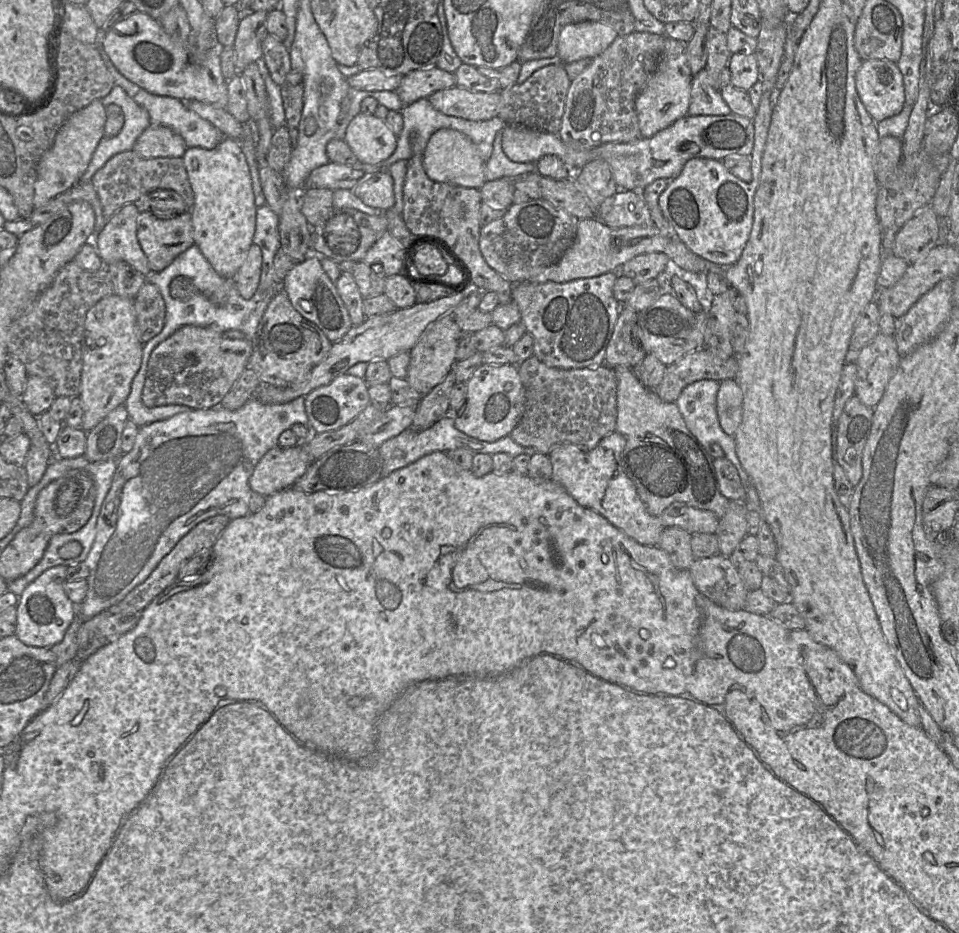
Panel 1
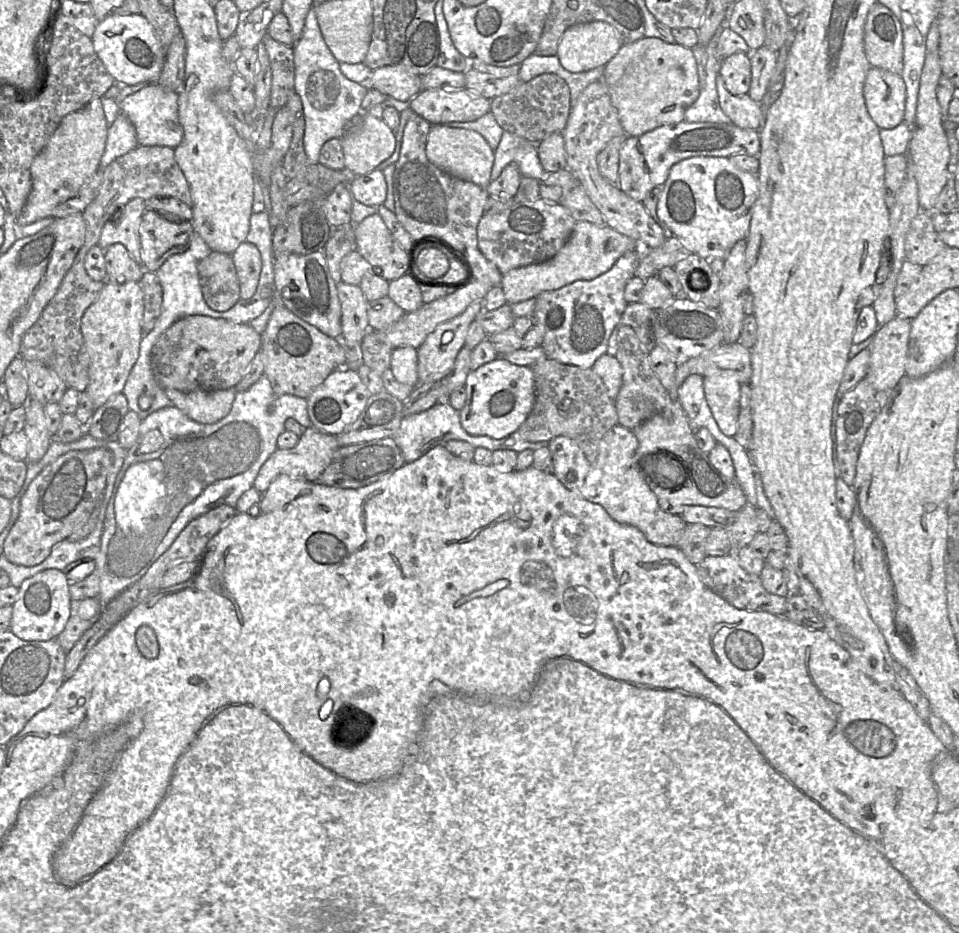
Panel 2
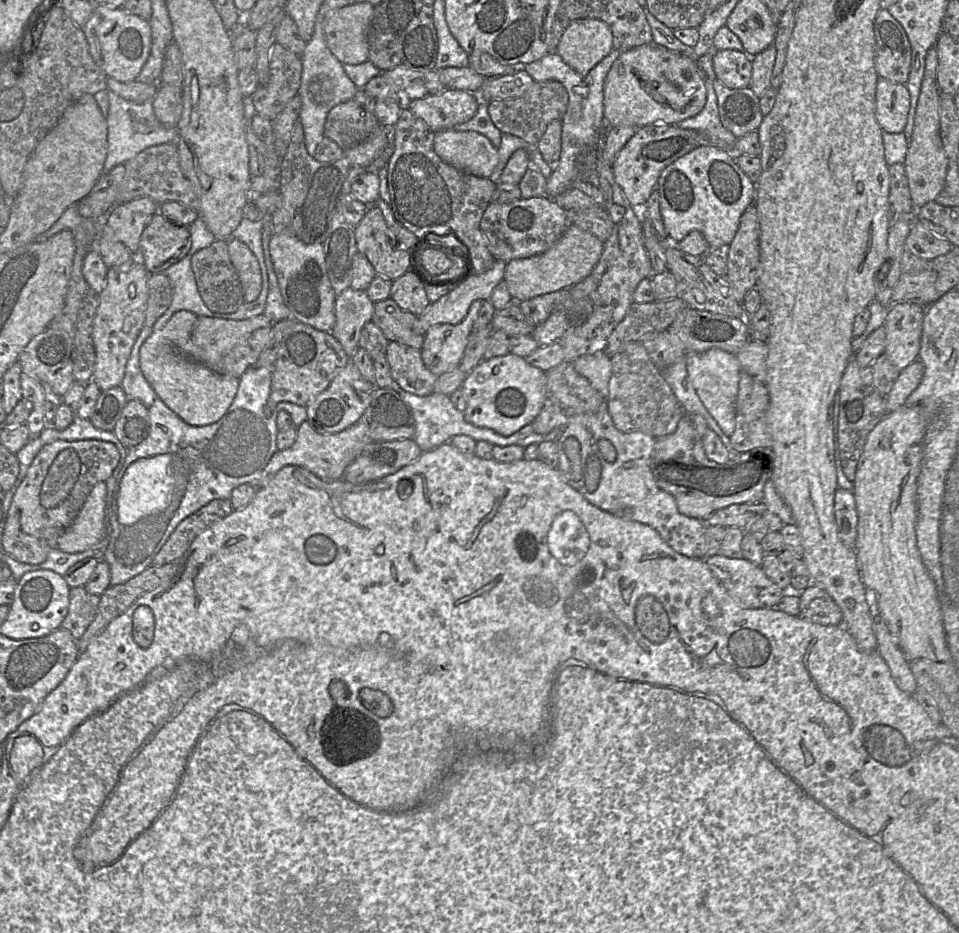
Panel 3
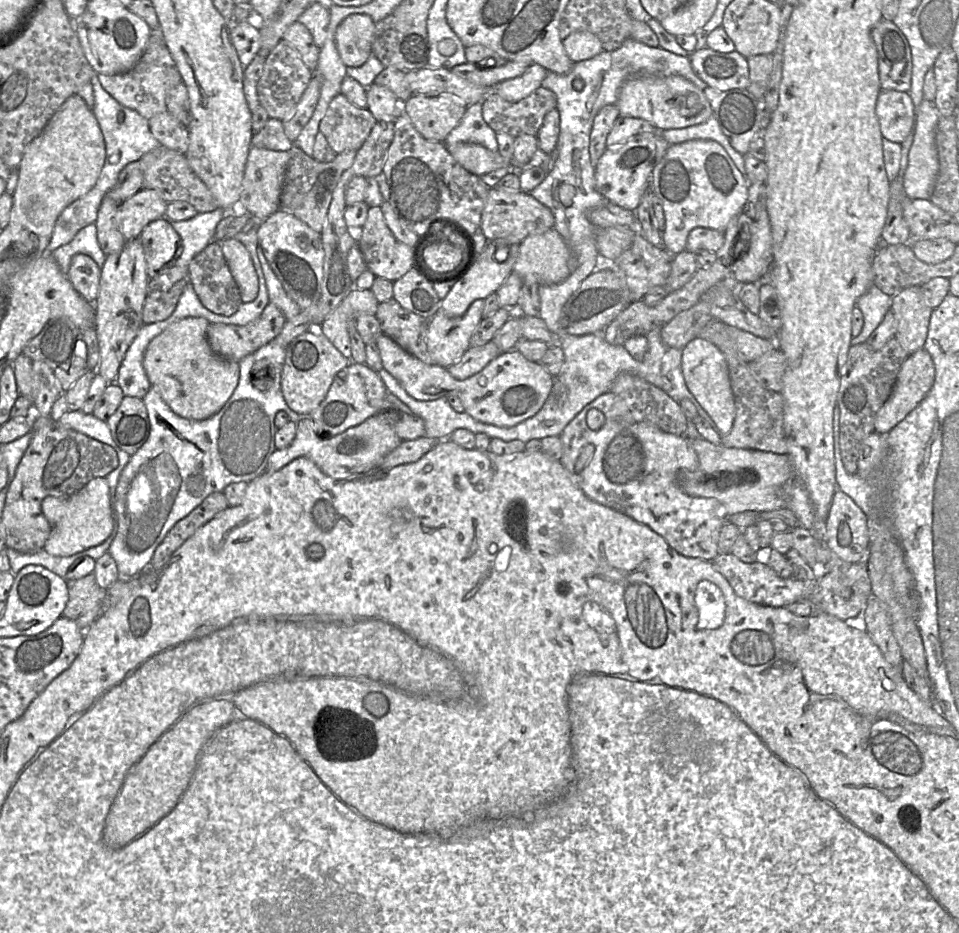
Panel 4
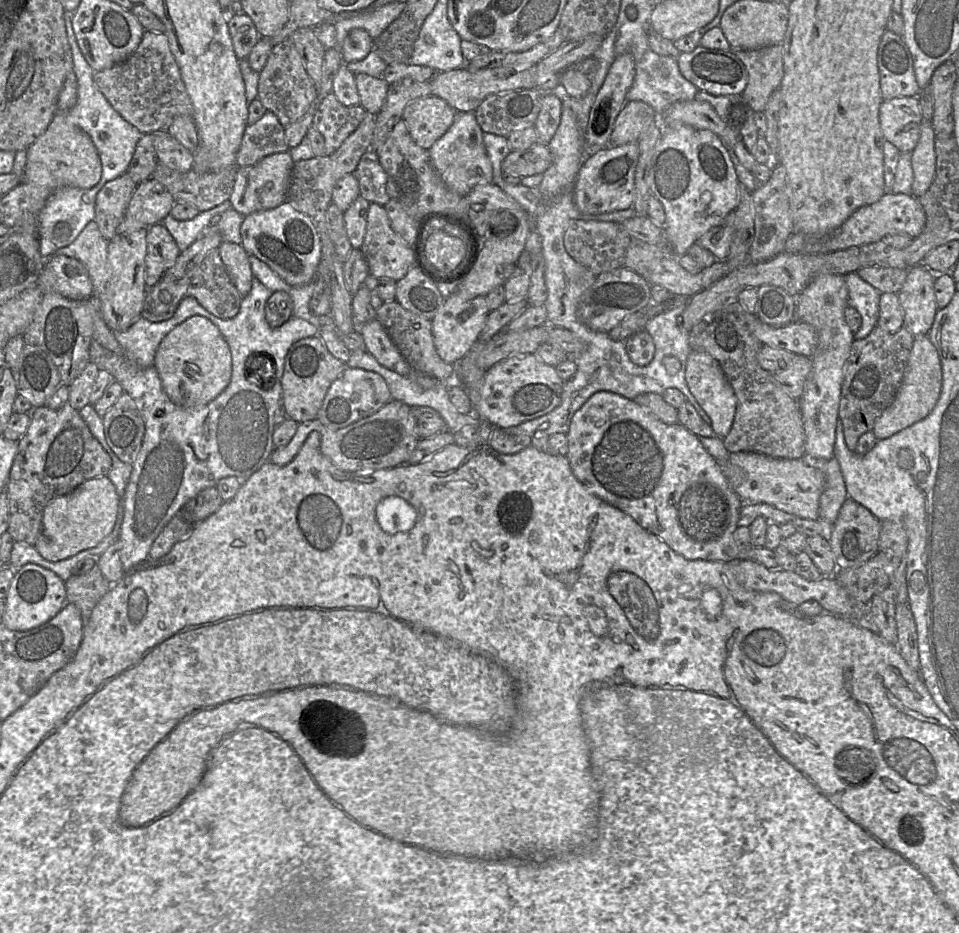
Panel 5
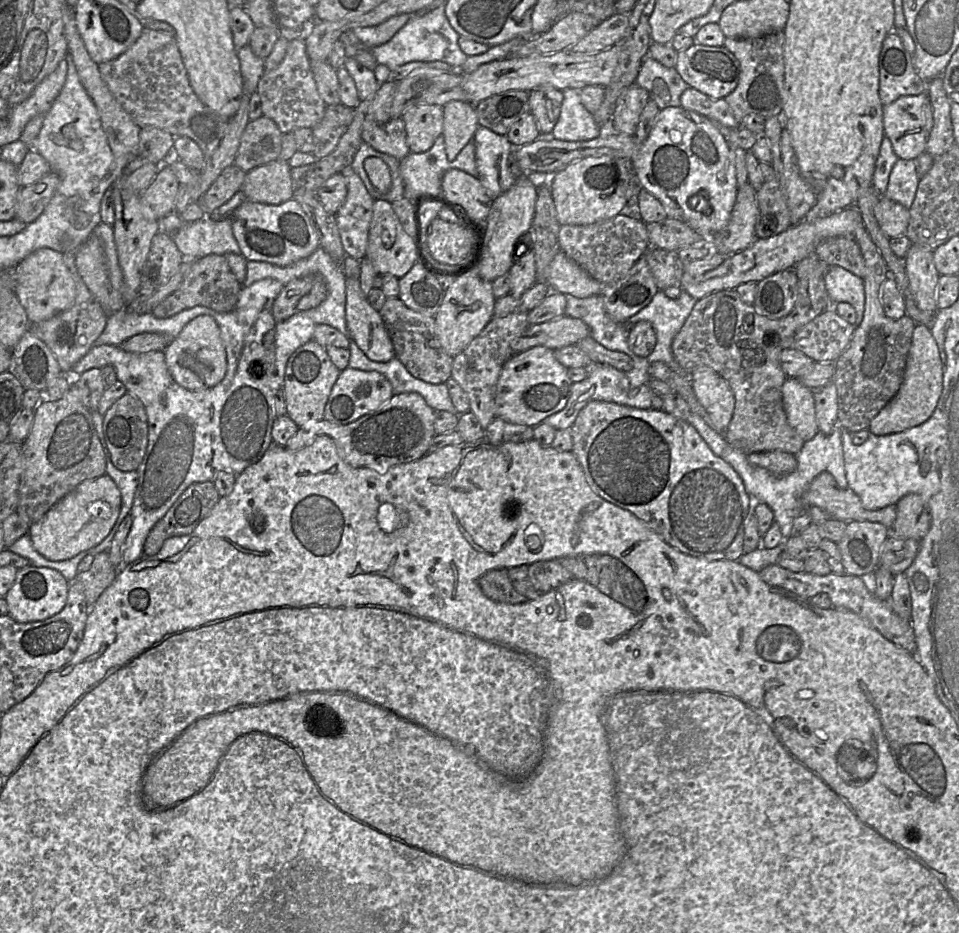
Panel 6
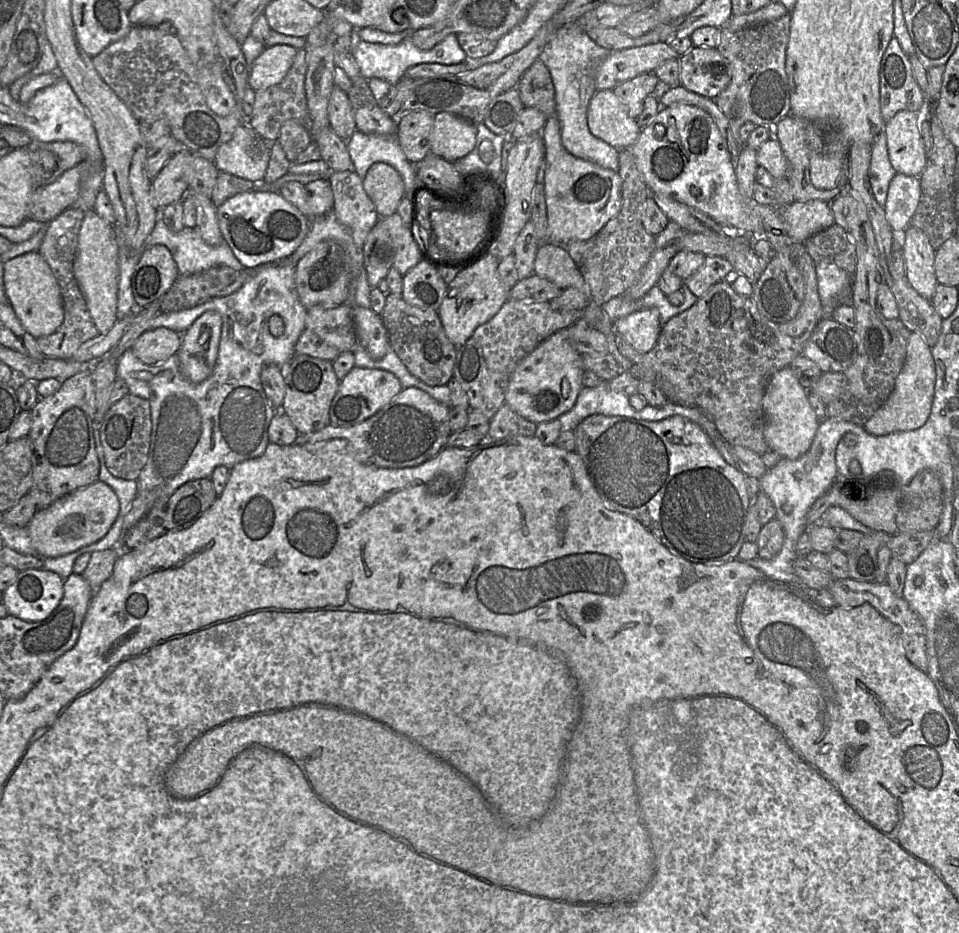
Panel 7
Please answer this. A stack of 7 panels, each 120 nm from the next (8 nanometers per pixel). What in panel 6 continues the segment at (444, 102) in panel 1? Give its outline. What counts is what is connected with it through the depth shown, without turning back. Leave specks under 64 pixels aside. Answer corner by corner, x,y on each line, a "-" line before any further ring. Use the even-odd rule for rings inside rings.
421,104
408,108
402,115
406,140
411,153
428,151
442,134
443,107

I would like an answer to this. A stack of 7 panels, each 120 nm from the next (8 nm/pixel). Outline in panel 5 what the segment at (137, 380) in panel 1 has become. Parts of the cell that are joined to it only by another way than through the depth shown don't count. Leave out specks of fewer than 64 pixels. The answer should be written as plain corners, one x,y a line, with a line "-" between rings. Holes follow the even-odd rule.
139,317
126,331
113,331
114,337
123,348
123,355
142,368
154,366
156,351
164,337
176,326
168,325
167,320
150,322

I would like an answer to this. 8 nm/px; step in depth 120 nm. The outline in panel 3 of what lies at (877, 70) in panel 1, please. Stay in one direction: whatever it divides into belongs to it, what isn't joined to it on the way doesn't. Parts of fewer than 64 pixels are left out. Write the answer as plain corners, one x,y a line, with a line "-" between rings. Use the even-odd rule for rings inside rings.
879,78
876,87
876,119
888,133
902,133
908,121
911,97
906,84

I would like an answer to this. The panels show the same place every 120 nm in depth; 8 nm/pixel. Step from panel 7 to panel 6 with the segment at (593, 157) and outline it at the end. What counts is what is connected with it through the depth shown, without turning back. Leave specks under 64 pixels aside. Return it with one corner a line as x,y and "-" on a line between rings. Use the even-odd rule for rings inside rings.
562,90
563,101
557,123
550,135
557,140
580,142
599,137
600,128
583,106
577,90

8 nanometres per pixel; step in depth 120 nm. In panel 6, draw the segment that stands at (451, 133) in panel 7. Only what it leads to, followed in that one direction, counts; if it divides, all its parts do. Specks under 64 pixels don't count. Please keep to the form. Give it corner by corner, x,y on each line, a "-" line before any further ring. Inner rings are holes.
453,100
443,107
442,135
449,161
453,161
473,140
478,127
477,114
472,104

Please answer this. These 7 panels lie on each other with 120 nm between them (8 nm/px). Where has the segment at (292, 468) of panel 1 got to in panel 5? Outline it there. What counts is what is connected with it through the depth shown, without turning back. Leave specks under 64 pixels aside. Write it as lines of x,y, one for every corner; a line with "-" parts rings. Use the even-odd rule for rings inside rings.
391,399
376,413
344,428
331,429
317,418
299,423
292,440
286,446
275,448
270,461
279,466
290,463
313,431
321,434
321,452
346,472
374,471
409,464
409,457
420,439
416,432
412,408
401,401

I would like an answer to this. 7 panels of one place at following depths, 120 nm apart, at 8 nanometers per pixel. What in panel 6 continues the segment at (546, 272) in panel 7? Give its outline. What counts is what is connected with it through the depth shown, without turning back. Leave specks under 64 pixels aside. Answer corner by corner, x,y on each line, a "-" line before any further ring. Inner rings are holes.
561,250
554,256
547,269
545,284
551,292
559,292
576,298
600,295
602,288
602,284
593,279

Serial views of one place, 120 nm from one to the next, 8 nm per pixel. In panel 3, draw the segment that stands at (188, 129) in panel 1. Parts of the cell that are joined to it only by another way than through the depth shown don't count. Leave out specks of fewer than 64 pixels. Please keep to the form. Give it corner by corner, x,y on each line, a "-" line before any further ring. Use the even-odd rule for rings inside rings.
109,89
106,90
109,98
109,112
106,116
108,151
103,173
109,172
117,165
124,164
148,147
164,143
177,144
177,128
165,126
158,120
153,110
153,100
147,100
144,103
134,103
118,96

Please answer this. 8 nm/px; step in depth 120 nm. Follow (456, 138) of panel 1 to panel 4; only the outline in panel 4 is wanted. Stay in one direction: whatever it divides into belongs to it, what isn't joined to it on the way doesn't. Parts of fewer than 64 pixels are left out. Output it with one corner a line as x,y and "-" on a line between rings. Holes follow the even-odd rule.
462,142
451,145
447,150
466,171
478,177
511,167
498,152
490,151
480,144

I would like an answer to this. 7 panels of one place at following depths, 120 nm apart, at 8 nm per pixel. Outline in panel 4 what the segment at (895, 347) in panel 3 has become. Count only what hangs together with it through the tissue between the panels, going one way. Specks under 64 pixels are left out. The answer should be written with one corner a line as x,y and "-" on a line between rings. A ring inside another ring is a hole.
911,286
892,297
891,308
897,322
895,338
908,355
924,348
932,308
920,286

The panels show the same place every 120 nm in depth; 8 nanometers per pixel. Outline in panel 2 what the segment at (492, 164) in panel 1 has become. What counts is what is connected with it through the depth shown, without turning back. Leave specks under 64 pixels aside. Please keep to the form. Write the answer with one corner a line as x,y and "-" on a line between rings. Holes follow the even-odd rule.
504,131
494,152
491,177
499,177
510,163
516,163
522,177
540,180
546,171
543,169
537,152
538,143
531,143
515,134

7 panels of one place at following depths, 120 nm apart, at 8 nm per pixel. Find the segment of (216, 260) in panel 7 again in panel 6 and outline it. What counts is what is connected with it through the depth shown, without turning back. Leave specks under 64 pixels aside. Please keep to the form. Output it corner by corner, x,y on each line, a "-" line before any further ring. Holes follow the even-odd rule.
240,191
211,215
206,215
203,219
193,223
184,222
179,214
173,212
160,219
159,231
171,235
184,260
194,261
210,254
223,256
227,253
241,254
240,247
233,235
230,215
244,199
244,195

